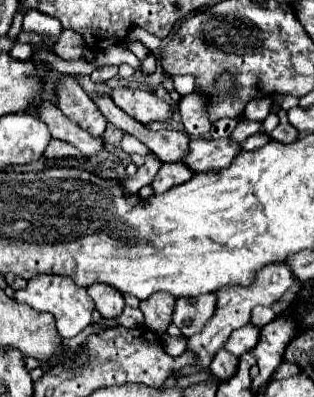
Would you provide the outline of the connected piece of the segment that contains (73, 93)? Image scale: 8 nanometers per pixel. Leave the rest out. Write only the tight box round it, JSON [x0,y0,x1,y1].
[56,76,105,136]

